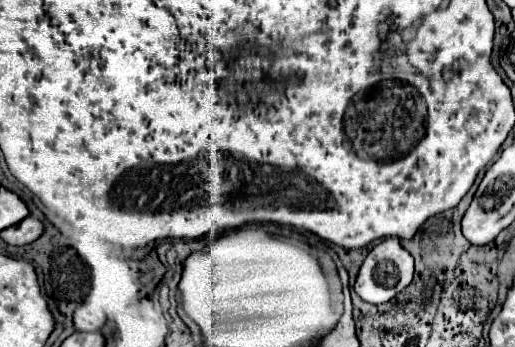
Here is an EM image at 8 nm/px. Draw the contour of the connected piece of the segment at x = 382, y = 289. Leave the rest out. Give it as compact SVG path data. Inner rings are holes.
M389 236L381 240L365 258L357 282L355 282L355 292L371 304L383 304L395 298L401 290L405 290L413 280L413 256L401 246L399 238Z

